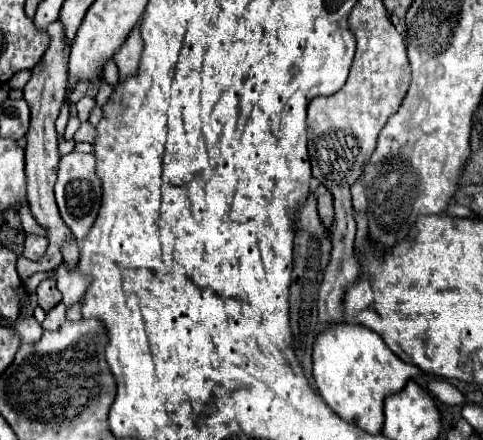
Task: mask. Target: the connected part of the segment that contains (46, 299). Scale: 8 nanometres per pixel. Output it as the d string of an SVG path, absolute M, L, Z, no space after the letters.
M48 272L48 278L42 280L42 284L38 286L36 294L38 294L38 306L44 312L48 312L48 310L52 310L54 306L60 304L62 294L56 290L56 278L52 278L52 272Z

